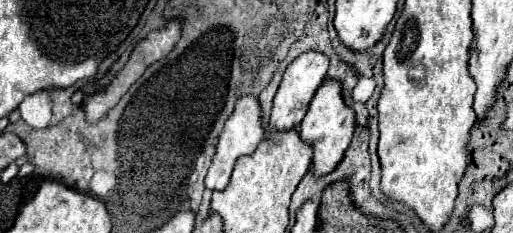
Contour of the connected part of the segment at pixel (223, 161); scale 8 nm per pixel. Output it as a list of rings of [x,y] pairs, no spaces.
[[[246,96],[246,98],[240,98],[240,104],[236,104],[234,108],[234,114],[226,120],[224,124],[224,130],[218,138],[218,144],[216,144],[216,154],[212,158],[212,164],[210,164],[210,170],[206,174],[206,188],[208,190],[226,190],[228,184],[230,184],[230,176],[232,176],[232,170],[234,170],[234,164],[240,156],[248,156],[256,150],[256,146],[260,144],[264,136],[264,130],[262,130],[262,118],[260,118],[260,106],[258,106],[258,100],[252,98],[252,96]]]

